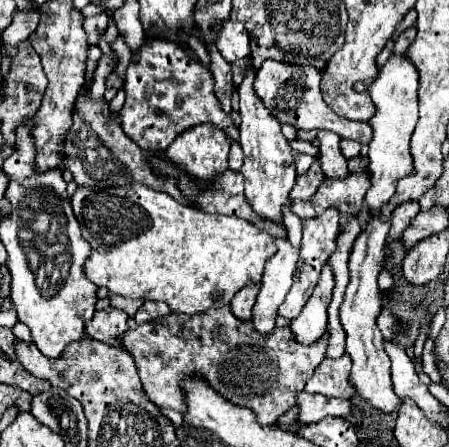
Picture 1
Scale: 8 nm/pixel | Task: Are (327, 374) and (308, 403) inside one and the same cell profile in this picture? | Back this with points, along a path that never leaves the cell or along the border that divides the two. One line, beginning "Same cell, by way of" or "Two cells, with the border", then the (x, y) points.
Two cells, with the border (304, 391), (310, 393), (323, 394), (323, 396), (328, 396), (329, 398), (351, 399)

